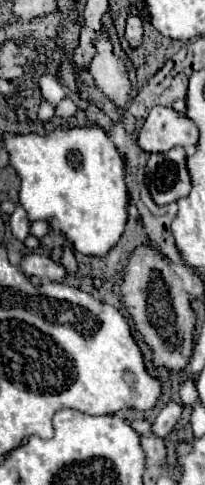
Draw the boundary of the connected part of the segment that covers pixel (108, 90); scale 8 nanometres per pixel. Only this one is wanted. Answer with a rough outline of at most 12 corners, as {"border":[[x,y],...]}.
{"border":[[106,31],[88,73],[124,113],[130,81]]}

